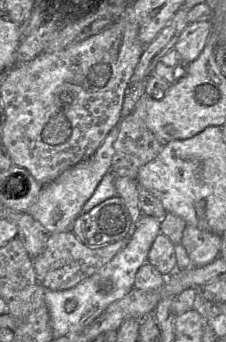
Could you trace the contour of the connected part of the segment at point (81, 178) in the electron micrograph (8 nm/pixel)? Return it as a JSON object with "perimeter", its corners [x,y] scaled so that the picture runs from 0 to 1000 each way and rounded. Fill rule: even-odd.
{"perimeter":[[[509,365],[407,456],[292,494],[243,526],[190,541],[155,594],[119,620],[190,661],[208,684],[319,670],[327,646],[358,629],[367,599],[412,570],[460,512],[491,500],[504,415],[522,389],[527,365]]]}

